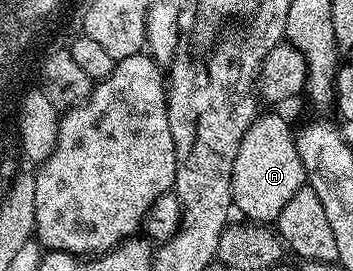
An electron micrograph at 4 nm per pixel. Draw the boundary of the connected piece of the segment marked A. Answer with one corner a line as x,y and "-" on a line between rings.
266,110
263,114
255,115
252,126
248,126
248,130
244,134
244,138
240,138
240,150
236,150
236,162
232,162
232,190
230,198
235,209
238,208
243,212
245,219
250,222
269,225
271,222
277,221
280,210
284,210
288,198
292,198
292,194
296,194
296,190
300,190
306,184
306,171
300,162
300,154
298,147
294,141
296,132
290,124
281,116
281,111

